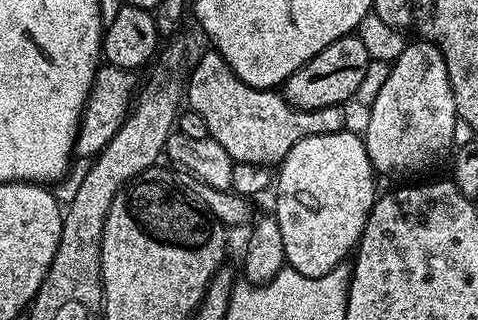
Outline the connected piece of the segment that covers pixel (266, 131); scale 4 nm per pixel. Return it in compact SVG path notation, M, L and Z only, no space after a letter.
M215 49L205 50L200 60L191 68L186 79L186 103L191 110L198 112L206 121L206 129L210 138L218 141L226 153L230 153L237 163L257 163L263 165L278 165L294 149L298 141L302 141L311 135L322 133L338 133L345 130L343 106L323 107L313 111L303 111L293 107L279 90L269 89L263 91L257 87L251 87L241 81L230 69L227 61L220 56Z

